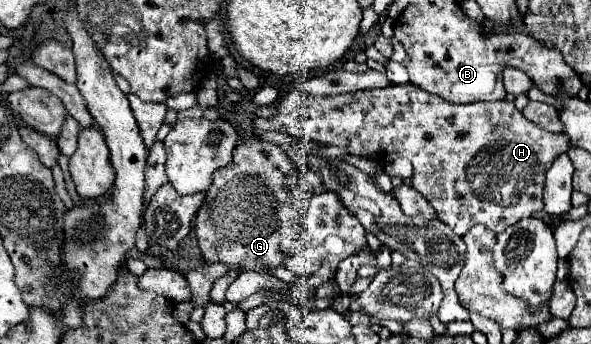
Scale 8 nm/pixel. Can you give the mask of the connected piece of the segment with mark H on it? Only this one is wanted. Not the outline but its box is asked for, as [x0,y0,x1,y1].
[254,84,570,236]

